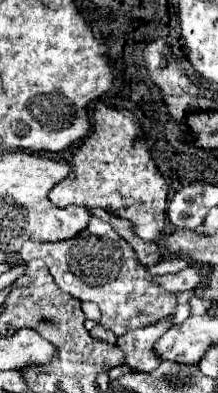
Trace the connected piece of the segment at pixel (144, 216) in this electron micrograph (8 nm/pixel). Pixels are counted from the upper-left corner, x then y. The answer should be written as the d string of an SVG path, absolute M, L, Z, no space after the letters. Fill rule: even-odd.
M97 104L93 110L93 130L73 154L69 162L71 174L49 192L49 200L59 208L67 208L69 204L103 208L109 214L129 220L139 238L157 242L163 236L169 186L159 174L147 144L135 144L137 132L139 126L127 110Z

